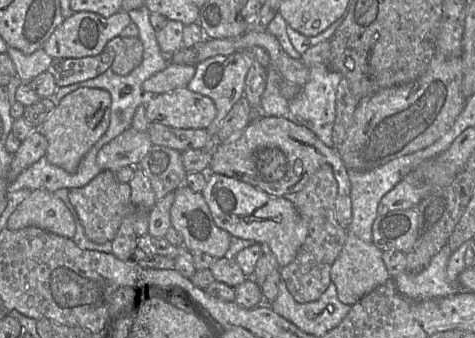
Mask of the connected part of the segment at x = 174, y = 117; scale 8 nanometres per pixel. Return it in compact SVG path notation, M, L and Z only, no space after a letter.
M186 87L150 96L145 110L149 122L182 129L208 129L217 112L213 100Z

